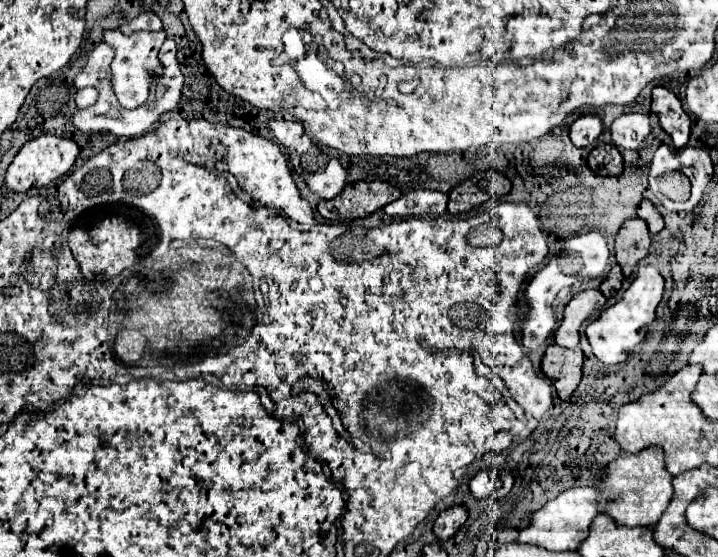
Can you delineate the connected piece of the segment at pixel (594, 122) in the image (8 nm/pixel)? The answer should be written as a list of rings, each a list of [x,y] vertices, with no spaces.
[[[581,116],[569,128],[569,138],[577,148],[589,146],[603,130],[603,122],[597,116]]]

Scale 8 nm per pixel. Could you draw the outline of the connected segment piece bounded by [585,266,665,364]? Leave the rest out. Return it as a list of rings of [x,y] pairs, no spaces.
[[[639,266],[633,284],[627,288],[623,298],[601,312],[601,316],[585,328],[587,340],[593,348],[593,354],[605,364],[621,364],[629,358],[629,352],[635,344],[637,332],[655,320],[655,310],[665,292],[665,278],[655,266]]]

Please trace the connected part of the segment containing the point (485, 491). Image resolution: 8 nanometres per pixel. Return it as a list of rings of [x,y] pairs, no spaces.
[[[481,470],[481,472],[469,482],[469,488],[471,488],[473,498],[475,498],[475,500],[481,500],[481,498],[487,498],[487,496],[495,494],[497,484],[495,484],[495,480],[489,476],[489,470]]]

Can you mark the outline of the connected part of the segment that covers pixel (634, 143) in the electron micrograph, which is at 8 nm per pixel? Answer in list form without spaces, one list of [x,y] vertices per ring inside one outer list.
[[[623,114],[611,124],[613,144],[621,150],[635,150],[651,132],[649,118],[645,114]]]

